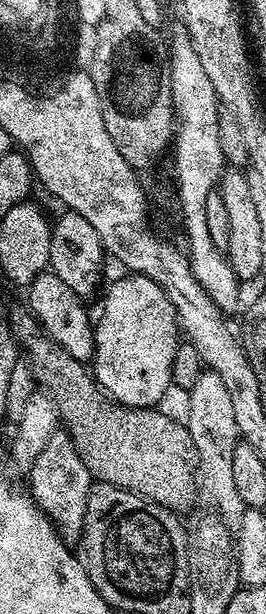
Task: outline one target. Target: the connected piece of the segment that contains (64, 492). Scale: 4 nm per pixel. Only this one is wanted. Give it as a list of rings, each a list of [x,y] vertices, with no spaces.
[[[66,432],[55,433],[49,444],[45,444],[45,452],[41,452],[41,456],[37,456],[37,460],[31,465],[29,477],[29,493],[35,499],[36,506],[51,519],[55,529],[64,539],[82,539],[87,515],[87,497],[91,495],[93,479]]]

